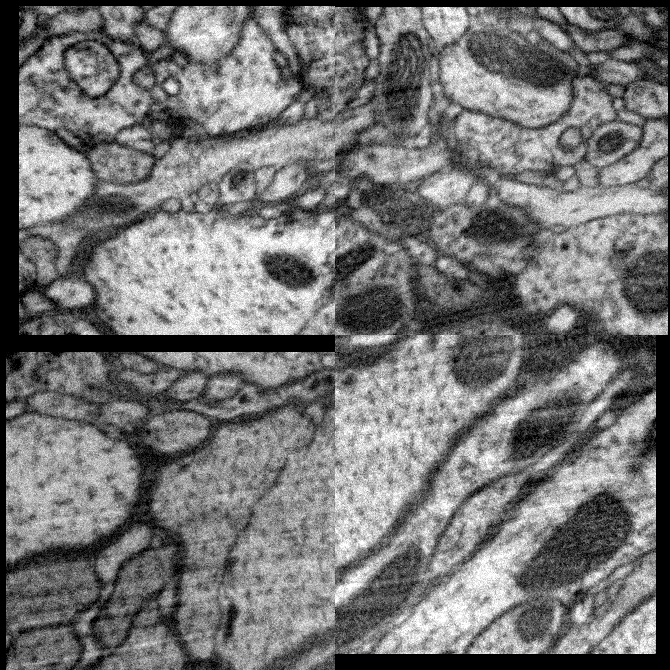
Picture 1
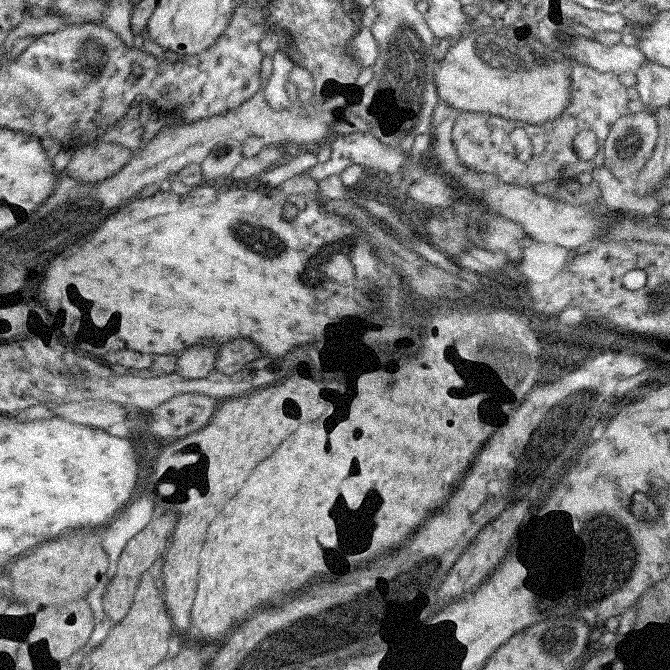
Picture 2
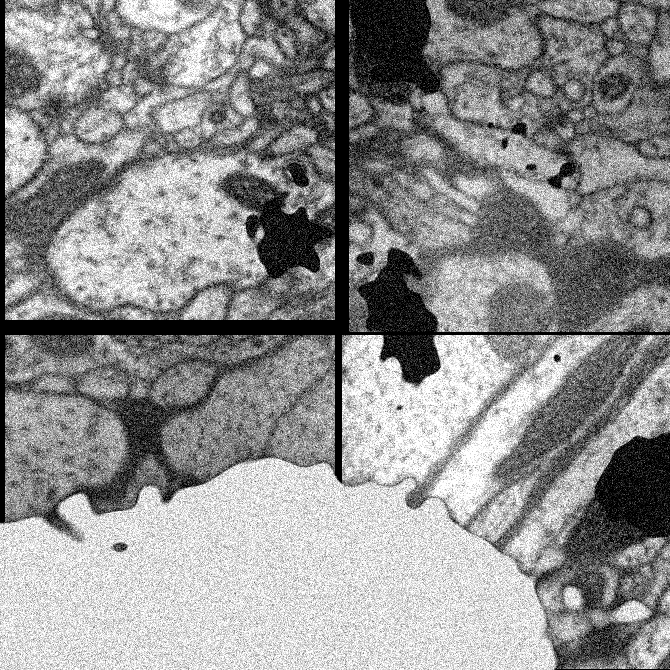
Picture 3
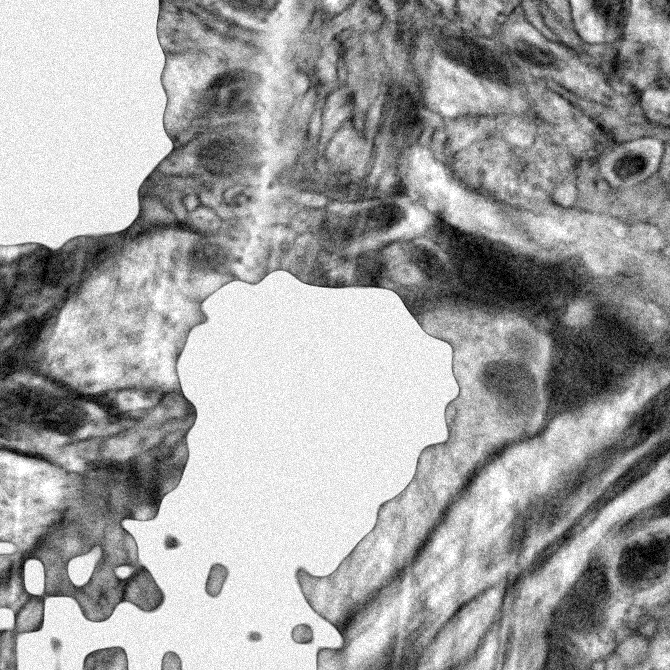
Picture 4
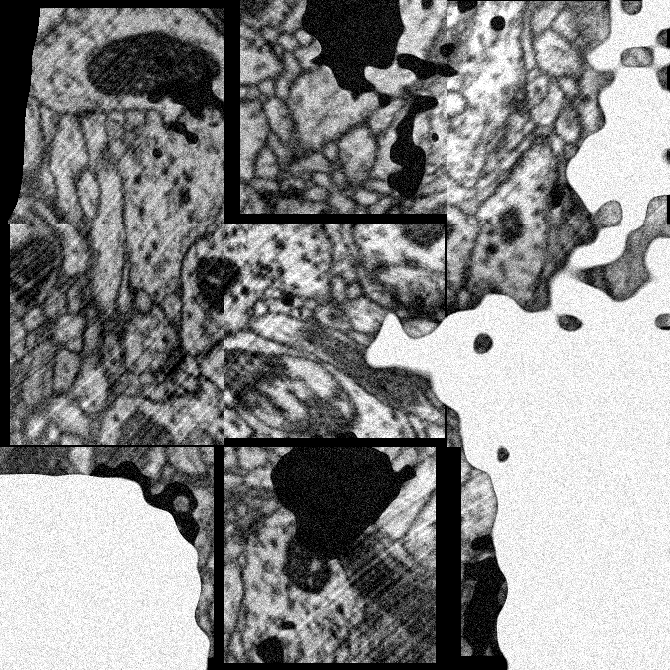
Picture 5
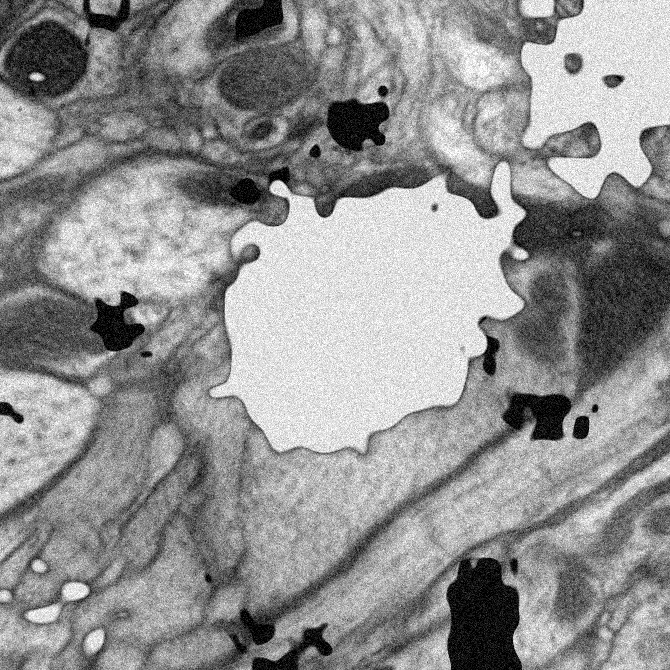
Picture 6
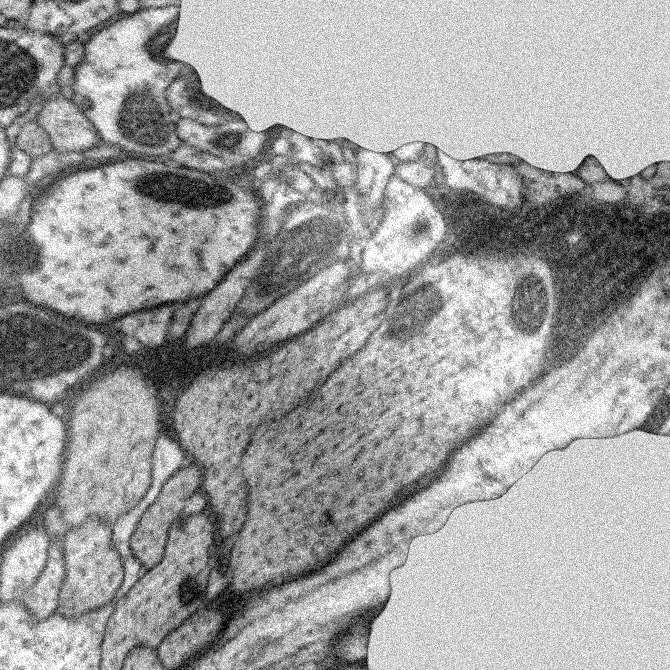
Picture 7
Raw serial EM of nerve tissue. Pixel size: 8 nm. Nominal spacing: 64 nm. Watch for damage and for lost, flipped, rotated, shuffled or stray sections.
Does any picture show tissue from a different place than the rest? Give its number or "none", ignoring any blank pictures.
5

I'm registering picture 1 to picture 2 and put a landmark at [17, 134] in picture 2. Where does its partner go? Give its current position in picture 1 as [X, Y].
[32, 133]

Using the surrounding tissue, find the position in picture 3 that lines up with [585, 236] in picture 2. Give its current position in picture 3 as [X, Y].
[582, 174]

